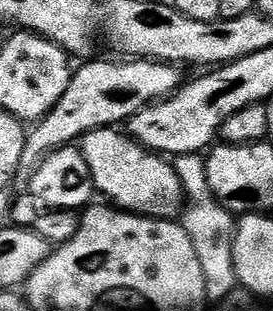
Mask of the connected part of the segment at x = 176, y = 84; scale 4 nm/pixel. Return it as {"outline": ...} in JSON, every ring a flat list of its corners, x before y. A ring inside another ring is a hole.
{"outline":[[125,58,122,59,125,60,122,64,116,64,113,60,92,60,85,62,90,62,90,64,83,65,78,72,76,69,70,75,67,90,63,90,63,98,59,98,59,102,55,102,52,110,28,129,23,146,23,158,19,162,17,171,18,181,28,182,39,166,39,162,43,162,43,158,47,158,47,154,51,154,56,148,72,145,74,142,80,141,86,132,96,128,112,128,120,125,120,120,121,123,128,122,135,113,146,108,148,104,166,96,172,96,183,83,182,69,175,64,162,64,159,60,148,58]]}

